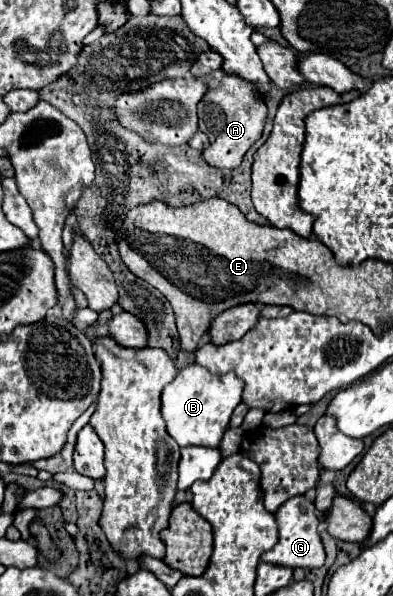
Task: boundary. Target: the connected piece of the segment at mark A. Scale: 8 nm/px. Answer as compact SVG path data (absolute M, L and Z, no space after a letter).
M225 74L221 82L201 98L199 130L207 134L211 144L207 150L203 150L203 158L207 164L217 168L237 168L245 152L261 138L267 120L267 104L263 96L253 88L255 86L243 82L241 78Z

